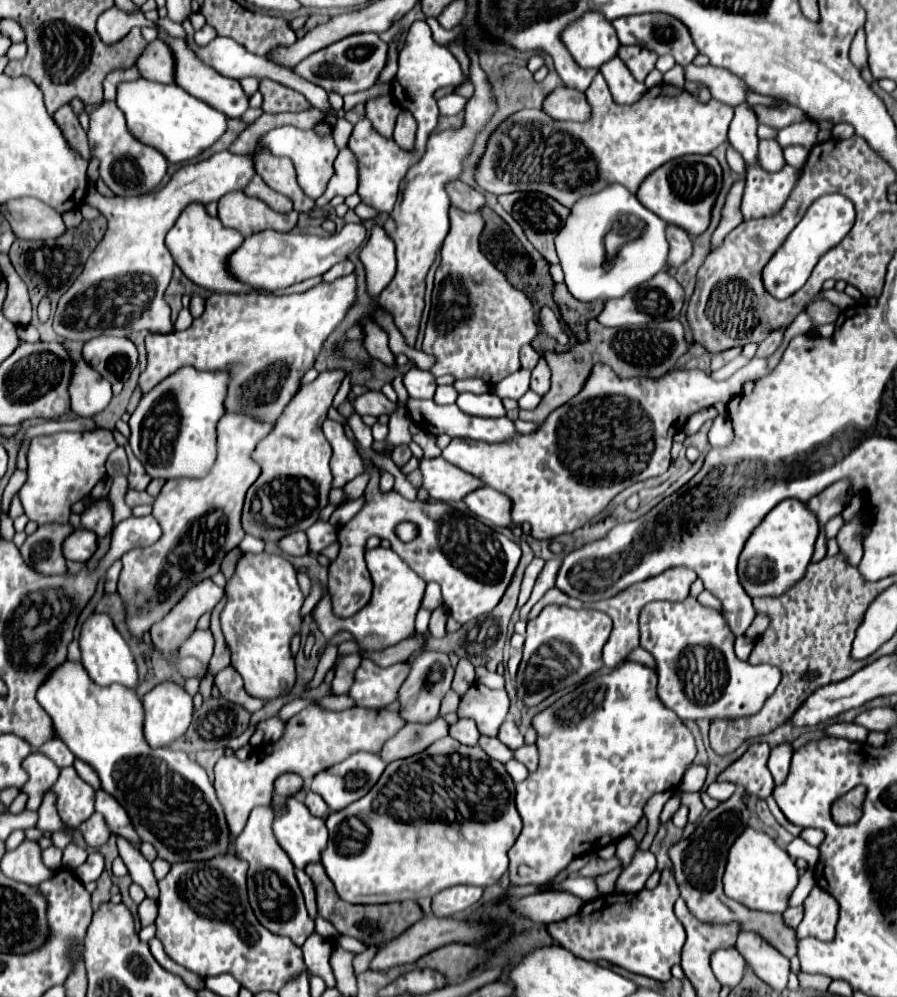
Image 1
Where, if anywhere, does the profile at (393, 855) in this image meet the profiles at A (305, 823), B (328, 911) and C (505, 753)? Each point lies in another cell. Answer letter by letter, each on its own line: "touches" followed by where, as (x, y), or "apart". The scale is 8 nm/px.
A: touches (327, 840)
B: touches (360, 904)
C: touches (489, 756)

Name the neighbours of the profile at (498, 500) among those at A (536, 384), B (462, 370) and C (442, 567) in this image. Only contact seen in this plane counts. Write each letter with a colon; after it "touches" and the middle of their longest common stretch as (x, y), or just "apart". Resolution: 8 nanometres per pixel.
A: apart
B: apart
C: touches (482, 520)

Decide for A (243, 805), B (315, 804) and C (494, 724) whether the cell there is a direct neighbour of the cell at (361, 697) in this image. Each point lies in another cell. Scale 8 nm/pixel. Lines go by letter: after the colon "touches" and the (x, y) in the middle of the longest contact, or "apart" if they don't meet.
A: touches (369, 708)
B: apart
C: apart

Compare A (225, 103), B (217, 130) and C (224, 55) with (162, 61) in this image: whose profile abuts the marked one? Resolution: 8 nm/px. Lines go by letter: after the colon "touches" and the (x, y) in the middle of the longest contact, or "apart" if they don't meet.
A: touches (174, 57)
B: touches (156, 81)
C: apart

